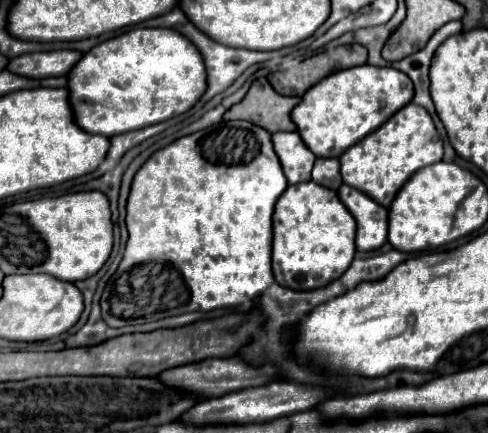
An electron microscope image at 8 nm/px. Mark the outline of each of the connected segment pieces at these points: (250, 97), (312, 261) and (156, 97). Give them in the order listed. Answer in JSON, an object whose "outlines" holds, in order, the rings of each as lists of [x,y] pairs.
{"outlines":[[[[262,77],[252,83],[246,97],[230,107],[224,113],[224,119],[244,119],[256,123],[260,127],[268,127],[268,131],[296,131],[294,121],[290,119],[292,109],[300,103],[300,97],[284,97],[278,95],[272,85]]],[[[314,181],[288,185],[276,203],[272,229],[272,271],[276,283],[288,289],[318,289],[328,285],[348,269],[356,253],[352,215],[340,203],[336,191],[320,187]]],[[[150,27],[130,29],[114,39],[108,39],[92,47],[80,59],[80,63],[76,63],[68,79],[70,103],[74,107],[76,123],[84,131],[100,133],[104,137],[114,137],[120,133],[144,129],[148,125],[186,113],[204,95],[206,85],[208,77],[204,71],[204,59],[200,51],[196,51],[196,47],[188,43],[188,37],[180,35],[174,29],[150,29]]]]}

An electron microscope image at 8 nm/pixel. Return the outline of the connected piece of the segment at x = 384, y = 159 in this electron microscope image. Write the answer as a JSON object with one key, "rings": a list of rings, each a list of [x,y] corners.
{"rings":[[[410,103],[408,107],[402,107],[396,115],[392,115],[372,135],[356,143],[356,147],[344,151],[344,155],[340,155],[340,171],[346,185],[364,191],[382,207],[390,207],[402,185],[418,169],[440,161],[442,155],[442,141],[438,139],[438,131],[434,127],[432,117],[428,115],[428,111],[424,111],[424,107]]]}

